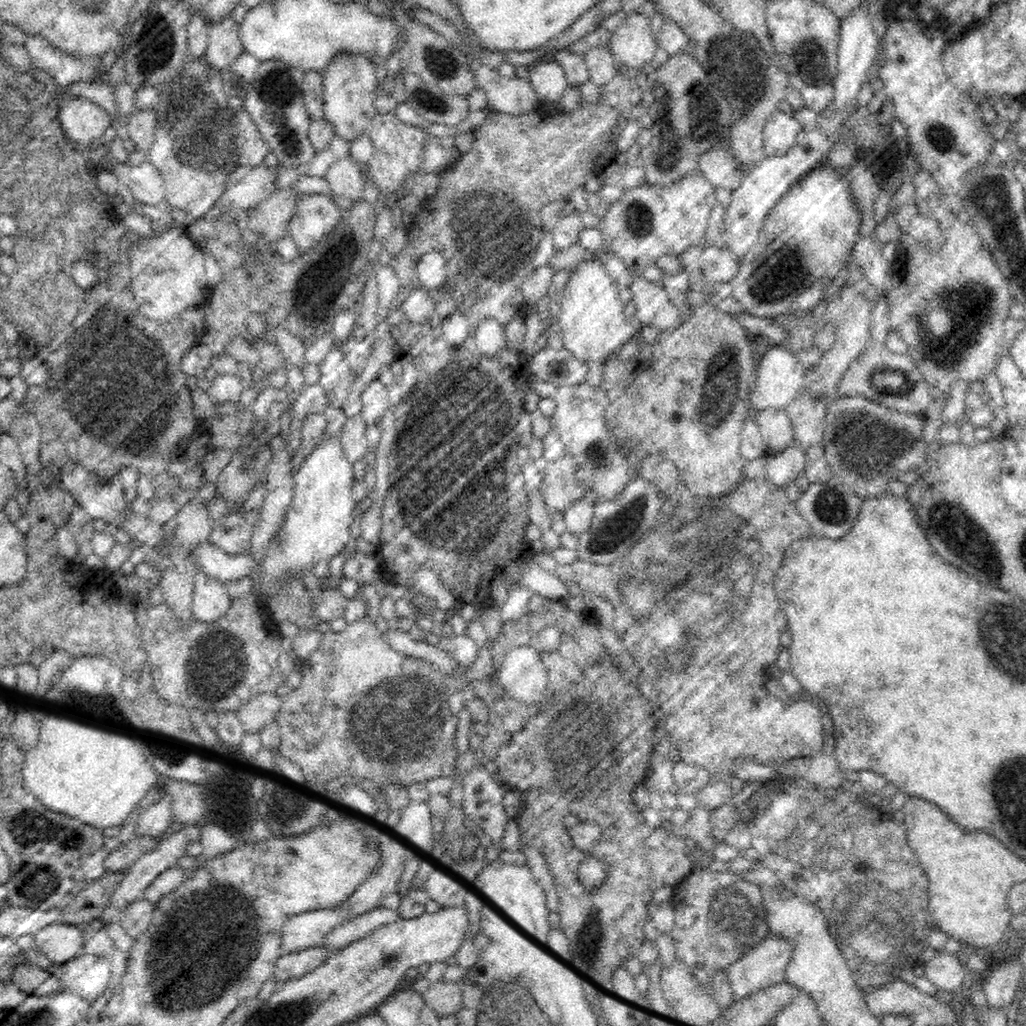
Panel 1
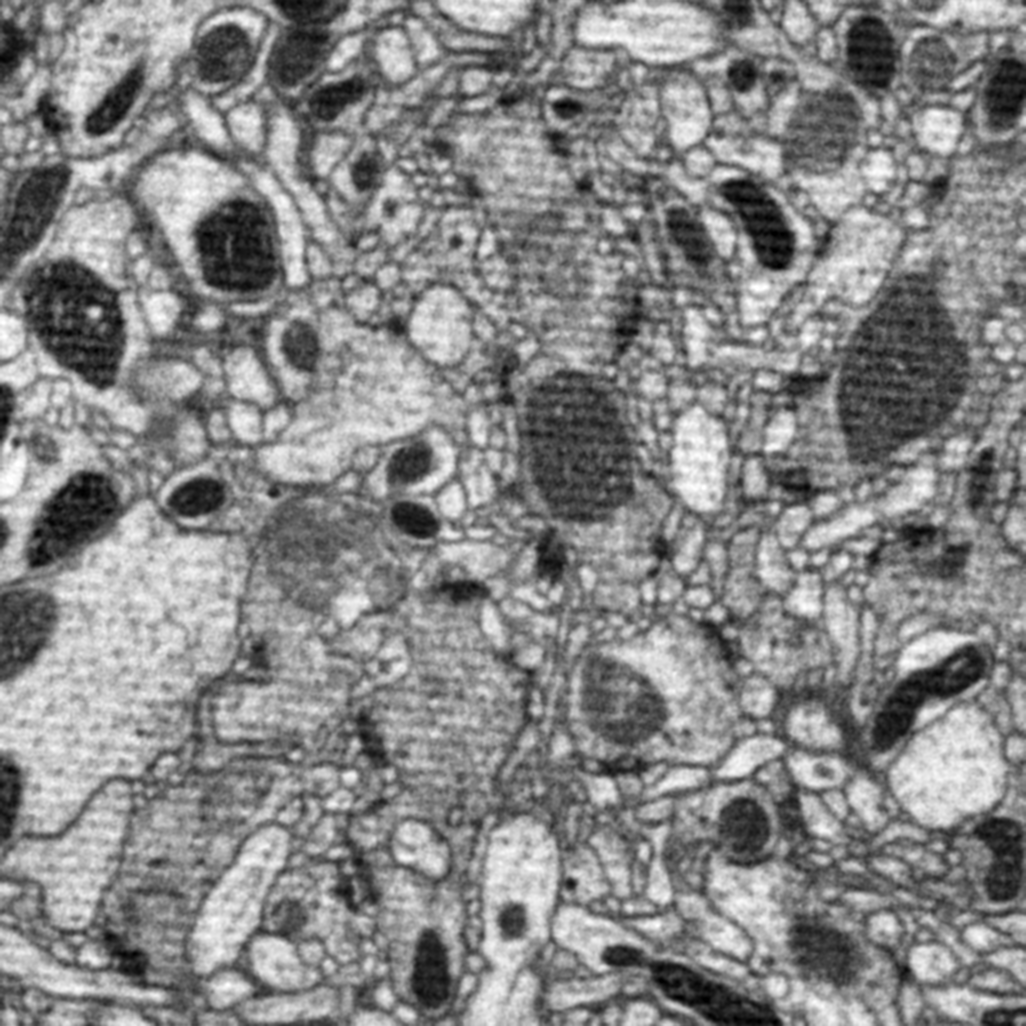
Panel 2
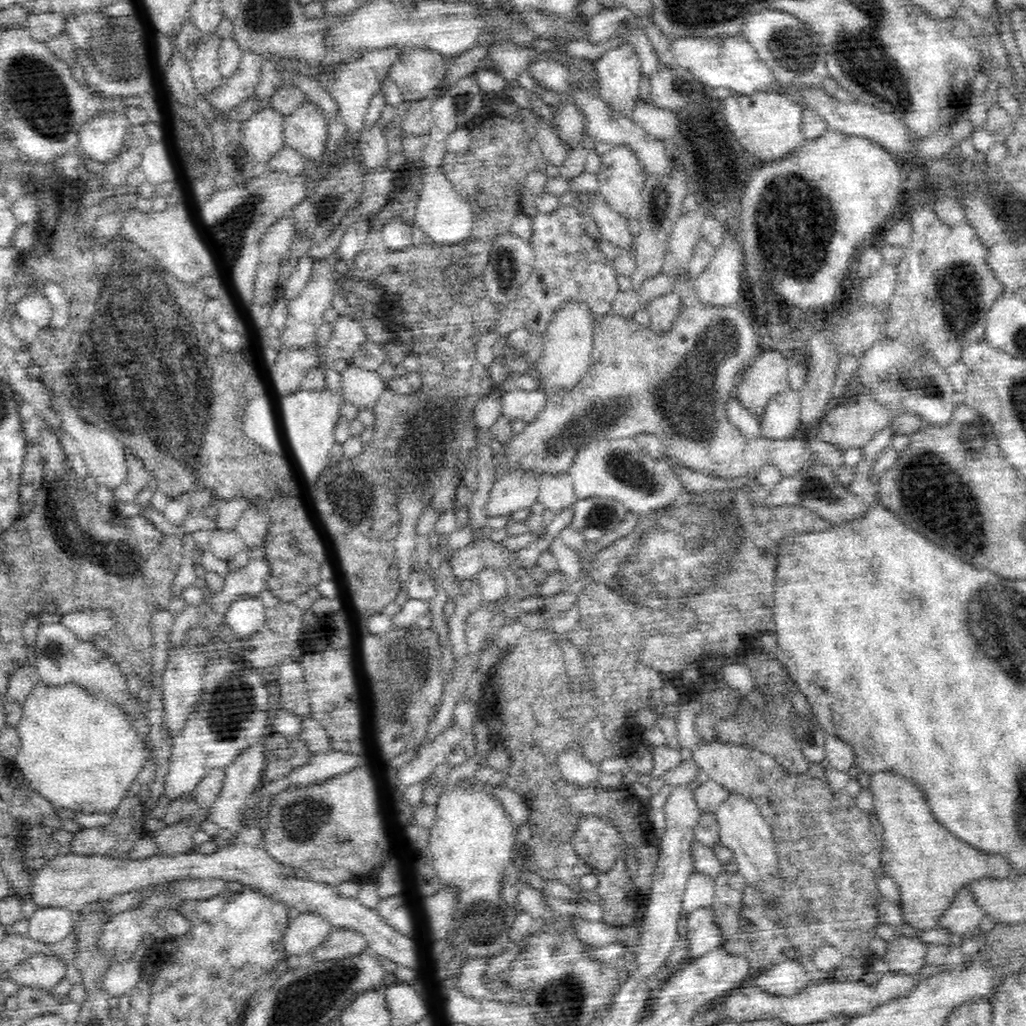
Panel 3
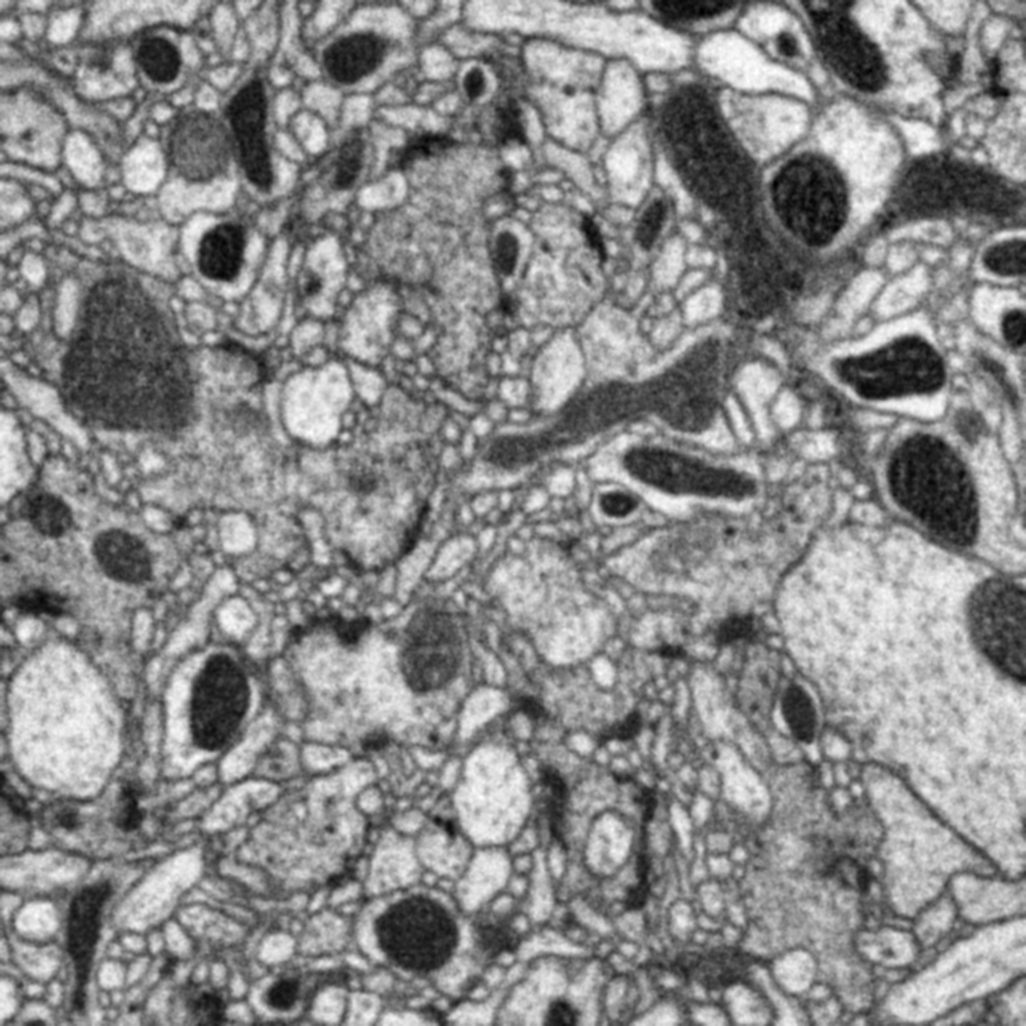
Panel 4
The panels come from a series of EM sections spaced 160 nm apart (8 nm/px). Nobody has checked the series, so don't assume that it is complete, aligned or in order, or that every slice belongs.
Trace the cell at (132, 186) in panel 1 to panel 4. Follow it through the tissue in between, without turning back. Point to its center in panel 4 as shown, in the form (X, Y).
(143, 168)

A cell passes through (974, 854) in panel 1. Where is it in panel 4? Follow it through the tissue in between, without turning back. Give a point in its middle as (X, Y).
(921, 855)

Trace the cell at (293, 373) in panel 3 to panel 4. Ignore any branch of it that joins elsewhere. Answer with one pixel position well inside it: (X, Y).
(309, 336)

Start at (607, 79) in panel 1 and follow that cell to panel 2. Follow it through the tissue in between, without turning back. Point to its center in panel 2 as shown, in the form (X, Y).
(427, 50)

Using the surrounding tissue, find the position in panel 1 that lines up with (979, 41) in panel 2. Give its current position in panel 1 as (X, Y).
(44, 45)

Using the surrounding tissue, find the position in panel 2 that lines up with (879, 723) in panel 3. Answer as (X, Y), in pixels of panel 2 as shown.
(141, 722)

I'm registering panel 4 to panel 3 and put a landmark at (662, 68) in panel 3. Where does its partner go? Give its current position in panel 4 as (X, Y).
(665, 67)

